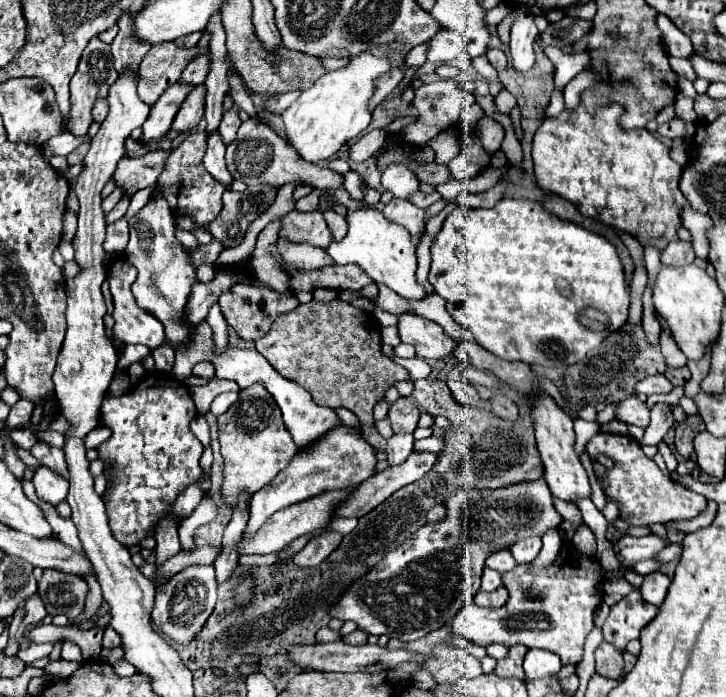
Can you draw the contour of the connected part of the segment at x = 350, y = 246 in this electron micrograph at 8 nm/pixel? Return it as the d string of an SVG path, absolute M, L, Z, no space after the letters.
M364 207L354 213L348 213L348 235L340 243L332 243L328 247L328 255L338 263L354 263L364 269L364 273L374 281L390 287L394 293L408 301L422 301L428 293L416 281L416 245L406 227L388 221L380 211Z

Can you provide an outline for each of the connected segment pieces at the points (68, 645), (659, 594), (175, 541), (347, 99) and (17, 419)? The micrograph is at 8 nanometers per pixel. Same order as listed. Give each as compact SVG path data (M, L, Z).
M66 641L64 647L62 647L62 659L66 661L82 661L82 653L80 653L80 647L72 641Z
M652 571L644 577L644 583L640 585L640 593L642 593L644 601L660 607L666 597L668 587L670 587L670 579L662 571Z
M168 518L161 520L155 526L157 564L163 563L166 559L170 559L170 557L173 557L181 550L177 528L177 524Z
M364 51L362 55L352 57L348 67L322 75L308 91L302 91L302 95L282 113L284 137L288 145L294 147L296 153L308 163L328 161L334 153L340 151L342 145L366 131L366 127L370 125L368 99L374 93L372 85L374 79L388 69L388 59L380 59L374 57L370 51Z
M20 399L20 401L10 409L10 415L8 415L8 419L6 419L6 423L8 423L6 431L12 431L12 429L16 429L18 425L26 423L26 421L30 419L32 411L34 411L34 405L32 405L30 401L26 401L26 399Z

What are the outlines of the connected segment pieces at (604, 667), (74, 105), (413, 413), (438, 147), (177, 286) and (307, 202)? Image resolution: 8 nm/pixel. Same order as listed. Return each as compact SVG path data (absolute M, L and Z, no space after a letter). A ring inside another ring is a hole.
M600 643L596 649L596 671L604 677L618 679L622 675L624 659L622 653L616 651L610 643Z
M94 37L88 47L84 49L84 55L80 59L78 71L70 81L70 113L64 119L64 129L76 137L84 137L88 133L88 127L92 123L92 107L96 103L96 99L106 99L108 97L108 89L110 85L116 81L118 73L112 65L112 53L110 53L110 45L102 43L98 37Z
M398 397L398 401L394 401L388 411L388 419L390 419L394 431L412 433L418 425L418 417L420 417L420 411L418 411L416 403L408 397Z
M453 130L441 131L428 142L435 152L435 162L448 165L456 157L462 146L462 142L455 136Z
M158 197L156 201L146 203L134 217L130 217L128 227L130 243L126 247L126 257L138 269L138 279L132 285L132 293L142 309L162 321L166 339L172 341L170 345L178 347L188 339L192 331L192 325L182 321L182 313L190 297L190 289L196 283L196 271L190 265L186 251L180 249L180 243L174 239L174 213L166 199Z
M314 189L310 195L306 195L300 201L296 201L296 209L298 211L314 211L318 207L318 201L320 201L320 191Z

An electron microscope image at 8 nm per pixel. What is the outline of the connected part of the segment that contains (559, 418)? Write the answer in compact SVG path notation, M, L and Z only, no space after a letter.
M546 393L536 397L536 405L532 409L532 415L534 415L538 451L540 451L542 461L544 461L544 479L546 479L552 495L558 499L564 499L568 503L576 503L582 497L590 497L592 489L588 483L586 469L582 467L582 463L574 451L576 435L574 435L572 417L568 417L562 409L558 409L554 399L548 397Z

